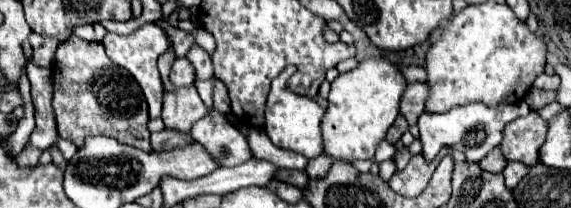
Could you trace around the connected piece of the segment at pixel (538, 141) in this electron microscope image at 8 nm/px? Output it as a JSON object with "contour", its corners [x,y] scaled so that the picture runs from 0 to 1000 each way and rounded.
{"contour":[[[930,529],[926,558],[905,567],[891,587],[881,625],[881,673],[874,692],[888,779],[916,779],[919,798],[933,798],[940,779],[940,740],[947,692],[954,683],[954,606],[958,587]]]}

